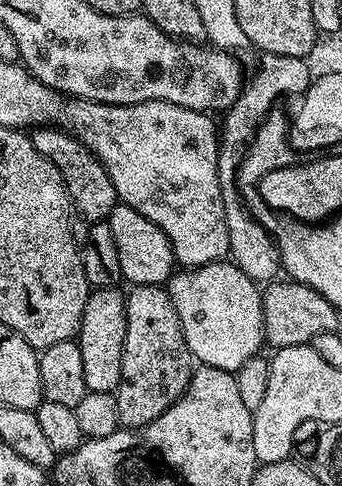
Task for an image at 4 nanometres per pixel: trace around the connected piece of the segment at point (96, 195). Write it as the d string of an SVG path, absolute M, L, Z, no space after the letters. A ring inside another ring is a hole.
M37 128L32 131L31 137L35 148L39 148L42 156L51 160L51 164L55 164L59 176L63 176L65 191L68 192L72 209L76 211L79 218L81 213L85 224L106 221L109 213L119 205L119 199L115 192L115 184L111 184L111 176L107 176L101 161L79 139L72 138L64 130Z

